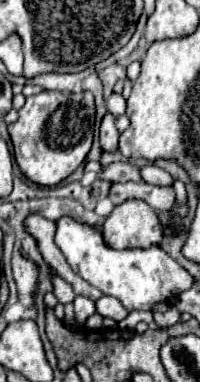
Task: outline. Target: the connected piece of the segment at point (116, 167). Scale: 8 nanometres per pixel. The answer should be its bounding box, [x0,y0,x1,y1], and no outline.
[98,162,142,184]

